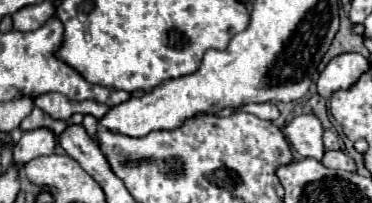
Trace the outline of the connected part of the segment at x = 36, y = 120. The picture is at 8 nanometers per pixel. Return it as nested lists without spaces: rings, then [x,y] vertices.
[[[36,107],[36,109],[20,123],[20,129],[22,129],[22,131],[34,131],[34,129],[38,129],[38,127],[46,127],[46,129],[50,129],[54,135],[58,135],[58,133],[62,133],[62,129],[66,129],[66,125],[68,125],[66,121],[56,121],[56,119],[52,119],[50,115],[42,113],[42,109]]]

